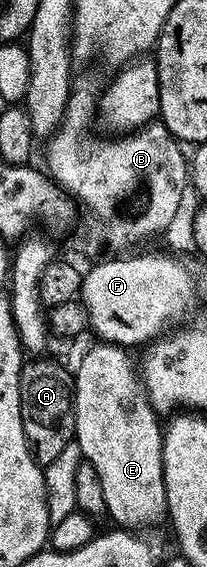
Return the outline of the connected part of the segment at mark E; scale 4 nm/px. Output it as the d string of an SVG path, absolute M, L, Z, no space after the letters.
M94 342L94 347L86 353L75 367L73 388L73 412L75 413L75 447L82 451L84 462L95 465L99 472L99 482L103 485L103 498L107 500L108 518L125 529L145 529L153 527L167 515L167 493L163 481L163 427L157 419L149 399L145 396L138 368L129 360L130 352L116 343Z

